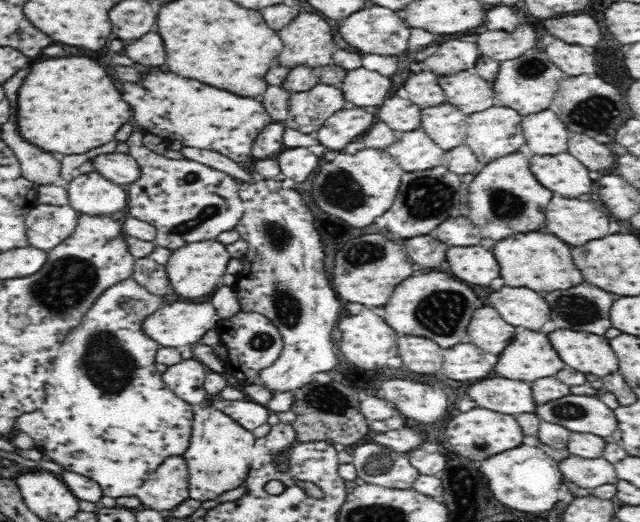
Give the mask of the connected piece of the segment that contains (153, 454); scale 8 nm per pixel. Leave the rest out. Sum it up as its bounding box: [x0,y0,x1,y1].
[16,278,195,497]

